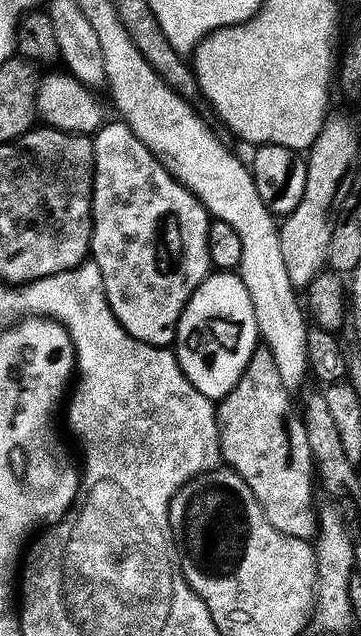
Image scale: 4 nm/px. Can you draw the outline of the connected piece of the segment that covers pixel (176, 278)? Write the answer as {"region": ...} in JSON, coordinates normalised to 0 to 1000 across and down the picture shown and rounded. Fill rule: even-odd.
{"region":[[[341,190],[319,192],[291,192],[288,198],[263,208],[255,219],[260,278],[255,280],[255,385],[249,390],[249,407],[252,412],[271,417],[271,429],[283,436],[283,448],[294,461],[294,473],[305,480],[316,498],[327,498],[332,509],[382,536],[410,539],[418,546],[465,546],[488,538],[488,513],[499,503],[499,495],[510,489],[510,481],[526,473],[537,454],[548,454],[554,443],[582,431],[576,410],[576,352],[582,340],[573,329],[532,308],[532,302],[515,299],[454,264],[443,248],[355,201],[352,193]]]}

